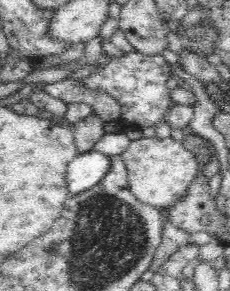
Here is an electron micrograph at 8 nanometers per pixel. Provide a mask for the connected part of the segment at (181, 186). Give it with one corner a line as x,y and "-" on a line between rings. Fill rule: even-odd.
153,133
131,141
131,145
120,154
128,171
128,189
145,205
162,210
178,202
197,175
199,162
193,152
183,148
183,141
158,139

